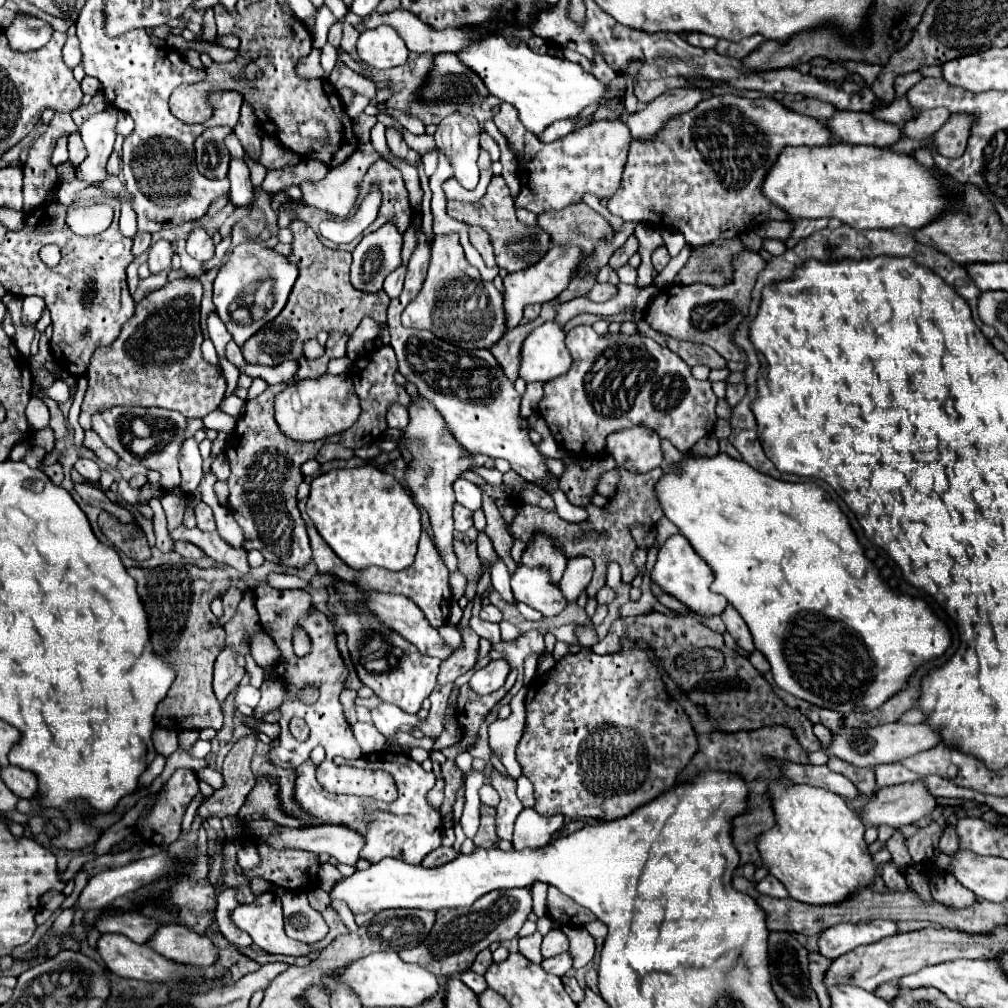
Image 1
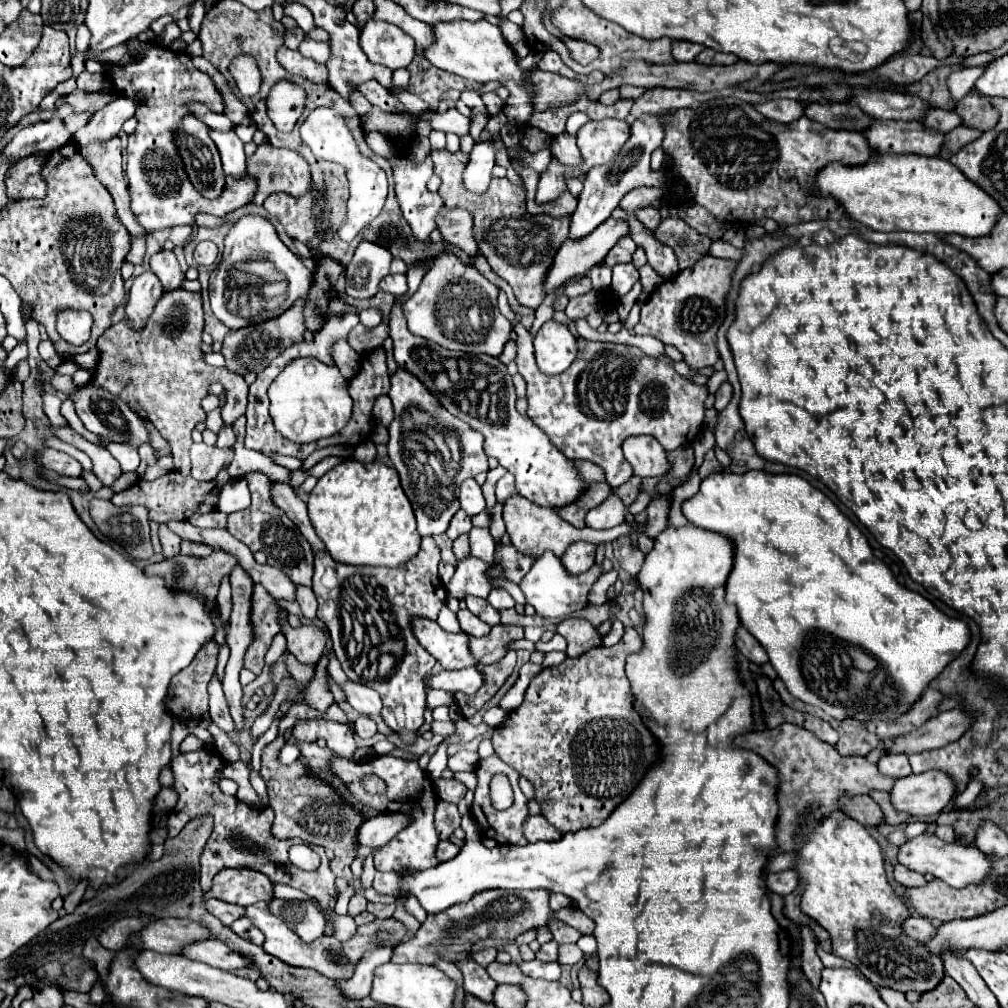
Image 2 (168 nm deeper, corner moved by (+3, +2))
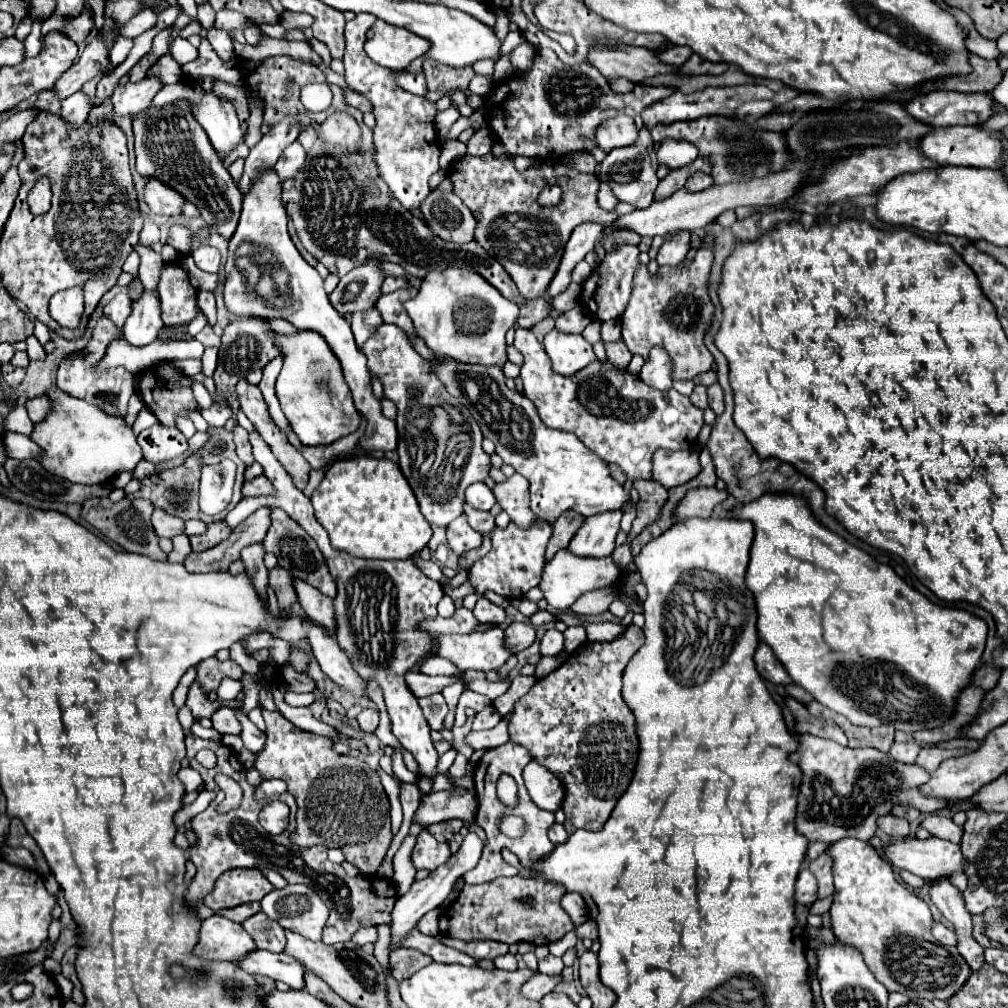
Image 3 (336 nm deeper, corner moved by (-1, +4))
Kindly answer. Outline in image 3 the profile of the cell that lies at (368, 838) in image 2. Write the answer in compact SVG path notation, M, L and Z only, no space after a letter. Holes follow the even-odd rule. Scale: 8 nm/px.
M455 787L451 791L431 791L421 797L421 805L413 815L413 823L423 827L447 819L463 819L465 823L473 823L475 811L475 793L463 787Z

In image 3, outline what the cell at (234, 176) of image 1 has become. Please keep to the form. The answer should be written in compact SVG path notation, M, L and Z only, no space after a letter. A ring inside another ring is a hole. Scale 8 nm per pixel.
M183 83L165 85L165 87L161 87L161 89L157 91L157 95L153 97L151 105L153 105L153 107L163 107L163 105L173 103L173 101L183 99L183 97L195 103L195 107L193 107L195 119L199 121L199 125L201 125L201 127L205 129L205 133L209 135L209 139L211 139L211 143L213 143L213 147L215 147L215 151L217 151L219 155L223 155L223 159L227 159L227 157L235 151L235 147L243 141L243 137L245 137L243 129L239 127L239 119L237 119L237 113L235 113L235 109L233 109L233 105L231 105L227 99L219 99L219 97L215 97L213 93L203 91L201 85L197 85L197 83L195 83L195 85L193 85L193 83L187 83L187 87L183 87Z

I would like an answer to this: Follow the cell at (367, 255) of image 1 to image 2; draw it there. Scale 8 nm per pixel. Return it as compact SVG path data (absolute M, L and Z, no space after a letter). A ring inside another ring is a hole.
M363 241L347 265L345 293L355 299L369 299L379 291L379 281L389 275L391 253L375 243Z

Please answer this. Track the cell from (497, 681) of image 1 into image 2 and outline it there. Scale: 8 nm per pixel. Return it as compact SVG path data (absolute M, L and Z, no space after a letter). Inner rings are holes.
M467 667L467 669L459 669L459 671L441 671L437 675L427 677L425 685L429 689L443 689L449 693L467 693L473 695L477 693L477 689L481 687L483 677L479 675L479 671L475 667Z

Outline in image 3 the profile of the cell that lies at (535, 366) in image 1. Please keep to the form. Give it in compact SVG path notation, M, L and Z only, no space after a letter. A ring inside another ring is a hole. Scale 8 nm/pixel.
M551 329L545 335L543 347L547 357L551 359L555 373L559 375L573 375L575 371L587 367L587 363L597 359L591 349L591 343L587 343L583 335L561 333L557 329Z

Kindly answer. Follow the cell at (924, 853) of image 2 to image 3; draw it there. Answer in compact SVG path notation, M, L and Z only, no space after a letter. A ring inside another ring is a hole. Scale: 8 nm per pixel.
M915 837L891 841L885 849L885 859L903 871L923 877L925 881L933 881L939 875L963 873L967 865L959 845L939 837L923 841Z

